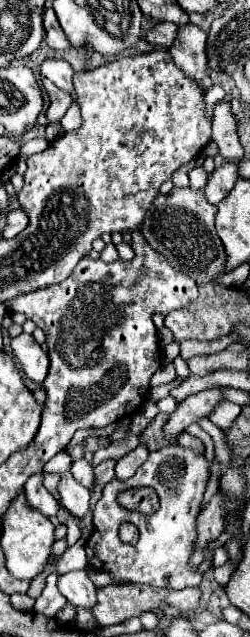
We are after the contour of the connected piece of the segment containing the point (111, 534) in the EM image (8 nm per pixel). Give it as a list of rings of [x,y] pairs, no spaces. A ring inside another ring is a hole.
[[[165,446],[151,452],[147,462],[135,472],[133,478],[121,482],[111,480],[103,488],[103,496],[93,508],[93,528],[95,532],[85,542],[87,564],[95,570],[111,574],[115,584],[149,584],[157,588],[183,590],[187,586],[199,586],[203,572],[195,572],[189,566],[189,556],[193,554],[193,544],[197,538],[195,520],[201,512],[201,502],[209,478],[209,462],[183,446]],[[135,486],[151,486],[159,496],[159,510],[145,516],[135,510],[123,510],[117,502],[117,494]],[[121,522],[133,522],[139,526],[139,542],[135,546],[117,540],[117,528]]]

